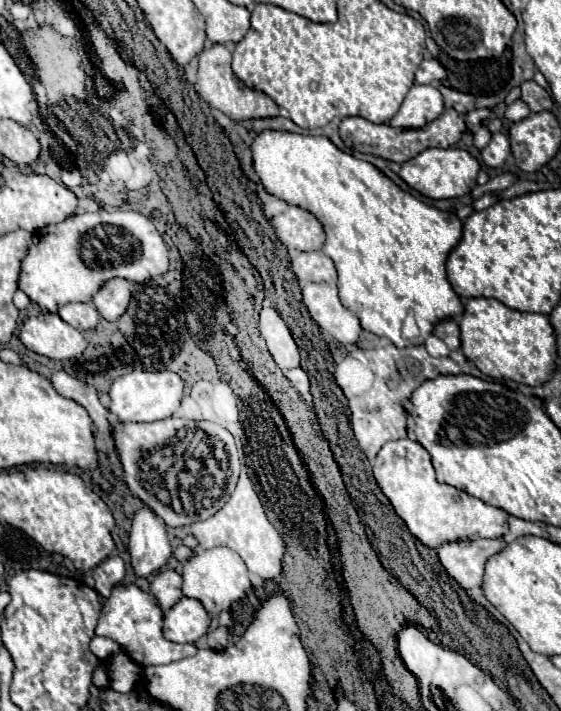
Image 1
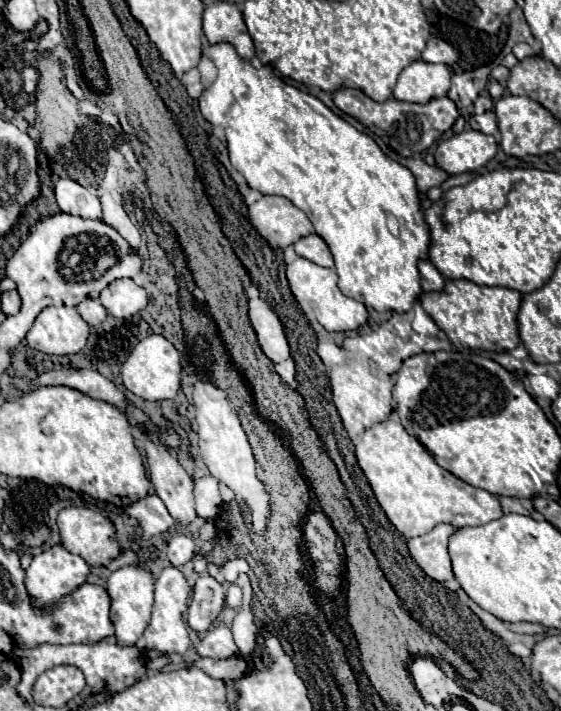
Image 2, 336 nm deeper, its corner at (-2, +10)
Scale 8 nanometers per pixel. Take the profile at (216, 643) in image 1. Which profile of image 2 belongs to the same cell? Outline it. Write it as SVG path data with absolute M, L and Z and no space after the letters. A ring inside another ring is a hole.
M230 583L226 589L226 603L230 607L240 607L242 603L242 589L236 583Z

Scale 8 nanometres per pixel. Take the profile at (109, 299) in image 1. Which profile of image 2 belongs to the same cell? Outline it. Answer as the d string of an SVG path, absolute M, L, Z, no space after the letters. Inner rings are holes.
M118 279L100 293L100 303L112 317L128 319L146 307L148 297L146 291L132 279Z

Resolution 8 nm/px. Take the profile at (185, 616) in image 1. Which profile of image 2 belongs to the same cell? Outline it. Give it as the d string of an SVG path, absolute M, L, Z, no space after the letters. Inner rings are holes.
M210 575L196 581L188 607L188 625L196 633L204 633L216 621L224 607L224 587Z

